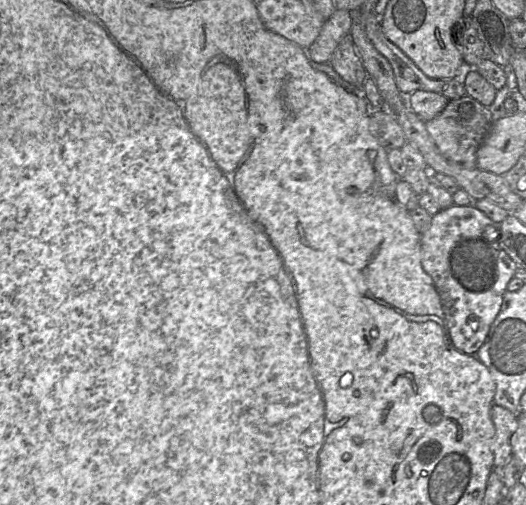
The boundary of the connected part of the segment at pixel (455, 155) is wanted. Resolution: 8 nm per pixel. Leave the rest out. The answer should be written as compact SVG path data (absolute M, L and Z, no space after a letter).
M464 95L450 100L439 115L425 122L425 126L439 152L445 158L465 168L475 169L477 168L477 151L489 133L492 123L489 108L476 99Z

